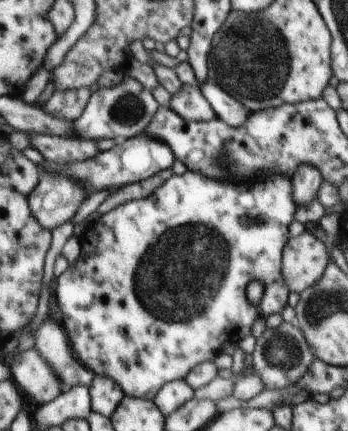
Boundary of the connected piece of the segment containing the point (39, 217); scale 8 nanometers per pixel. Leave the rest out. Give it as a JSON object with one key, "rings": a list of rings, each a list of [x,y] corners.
{"rings":[[[41,172],[38,190],[28,196],[32,216],[46,230],[70,222],[88,197],[83,185],[70,177]]]}

